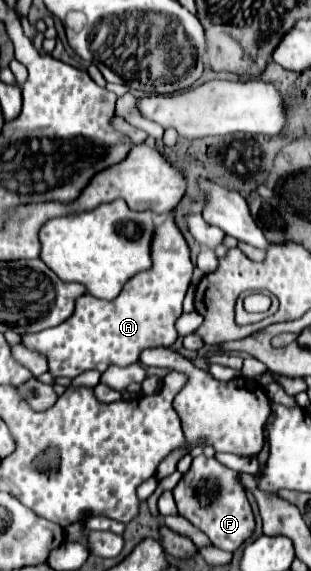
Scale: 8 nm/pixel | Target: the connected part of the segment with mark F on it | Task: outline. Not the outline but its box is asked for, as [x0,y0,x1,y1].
[174,458,254,552]

